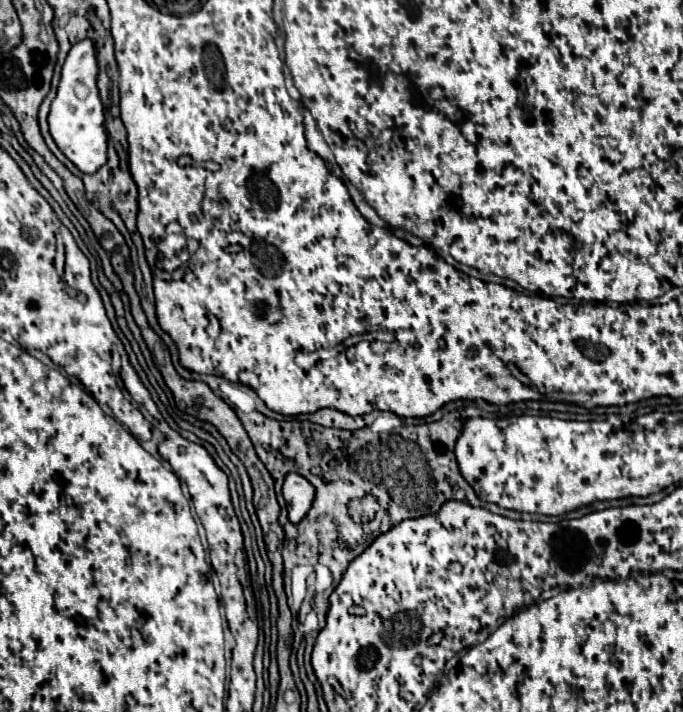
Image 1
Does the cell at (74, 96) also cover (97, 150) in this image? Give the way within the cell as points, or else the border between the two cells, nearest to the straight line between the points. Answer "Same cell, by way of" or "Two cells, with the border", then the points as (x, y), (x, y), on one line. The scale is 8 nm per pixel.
Same cell, by way of (87, 121)

